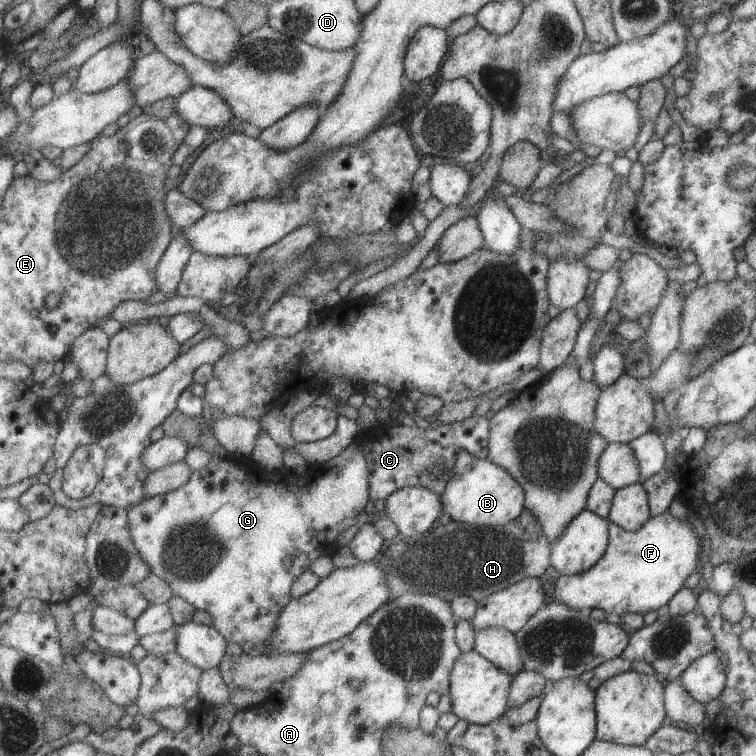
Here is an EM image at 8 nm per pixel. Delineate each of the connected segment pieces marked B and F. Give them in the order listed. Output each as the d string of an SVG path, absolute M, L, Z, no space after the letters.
M458 452L450 477L438 496L442 512L451 521L480 527L494 527L513 520L524 509L524 494L516 480L503 468L485 459Z
M669 509L661 511L658 515L650 515L647 522L634 531L623 530L610 522L608 545L601 558L580 575L559 575L554 585L555 601L563 602L575 610L599 608L605 614L615 612L618 615L623 613L643 615L651 610L659 611L661 608L664 609L667 601L683 586L687 576L698 568L699 550L695 531L683 519L675 518Z

